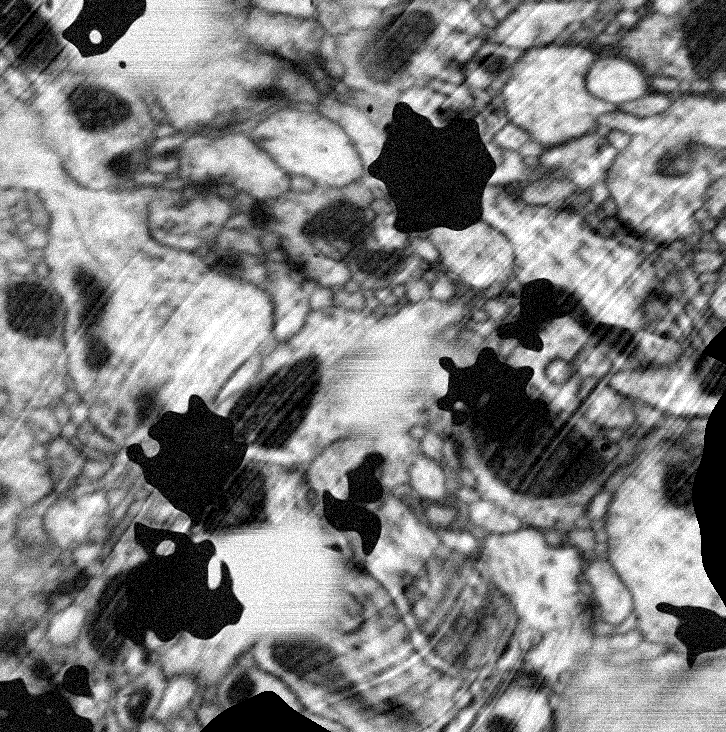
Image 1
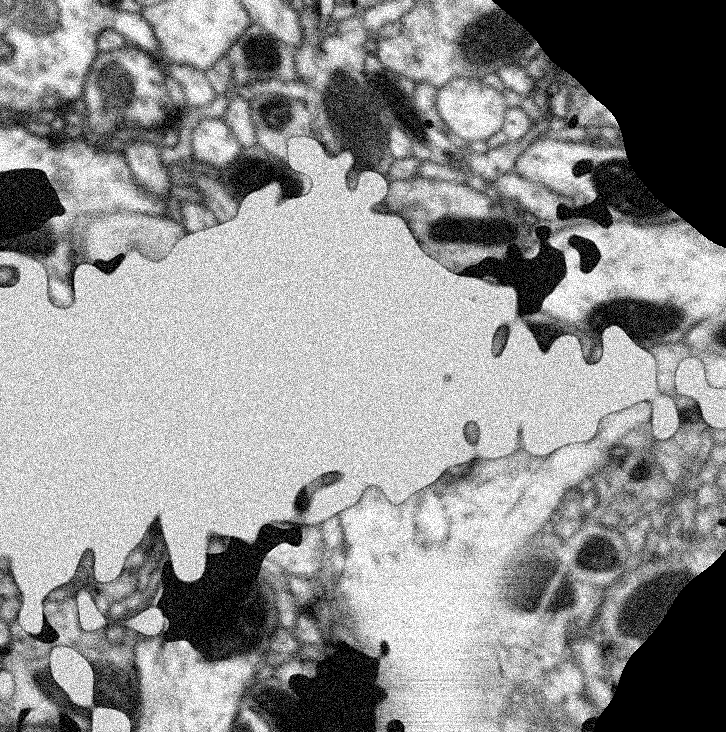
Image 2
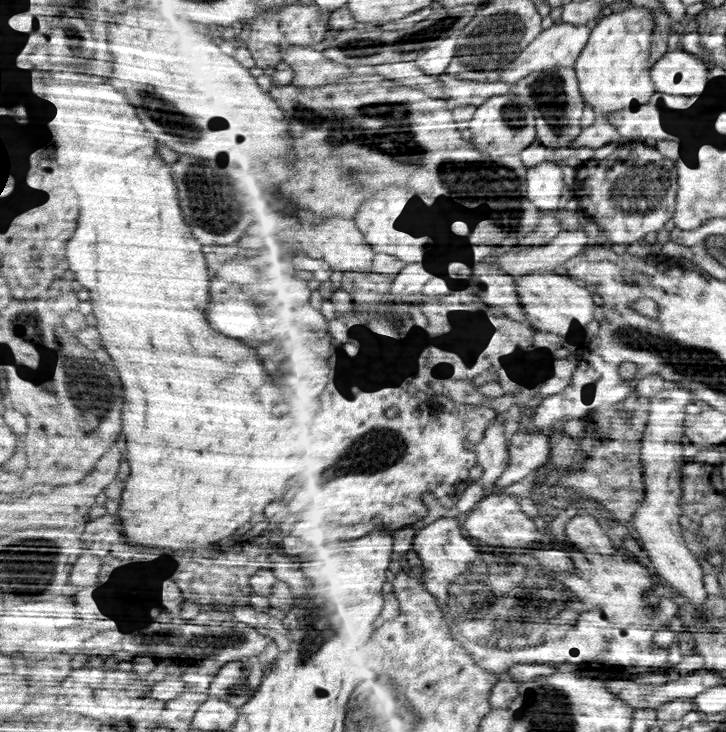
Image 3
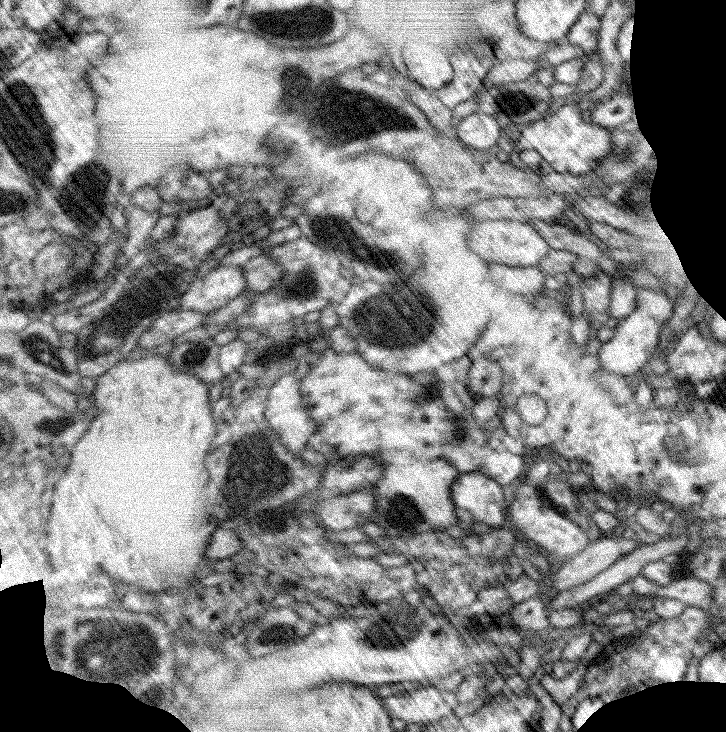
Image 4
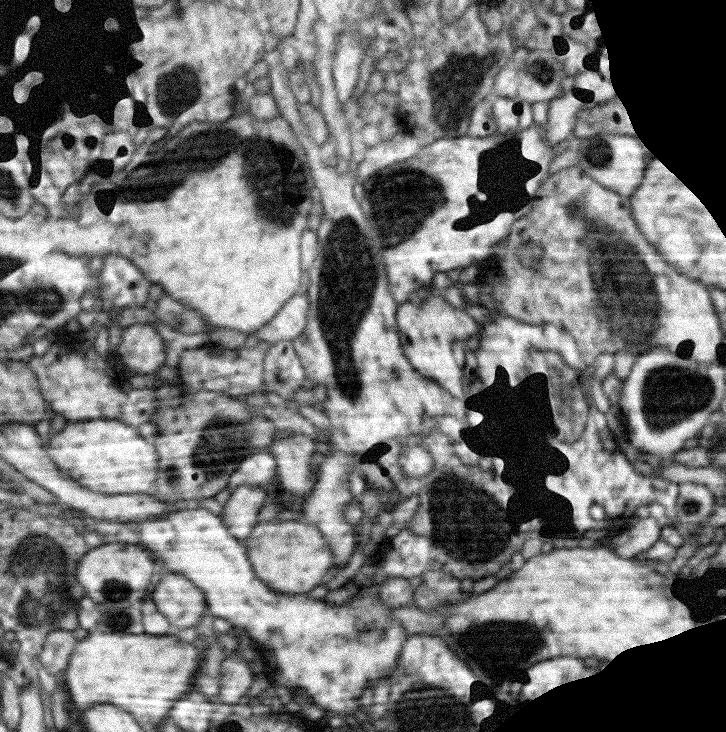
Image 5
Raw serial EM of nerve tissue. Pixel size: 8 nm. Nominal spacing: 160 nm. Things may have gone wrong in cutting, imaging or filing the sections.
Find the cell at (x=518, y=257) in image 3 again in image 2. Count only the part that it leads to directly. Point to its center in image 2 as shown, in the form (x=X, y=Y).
(x=141, y=159)

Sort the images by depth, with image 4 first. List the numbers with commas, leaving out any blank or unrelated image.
4, 3, 2, 1, 5

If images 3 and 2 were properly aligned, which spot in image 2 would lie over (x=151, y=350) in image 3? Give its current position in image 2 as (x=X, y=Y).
(x=497, y=526)

